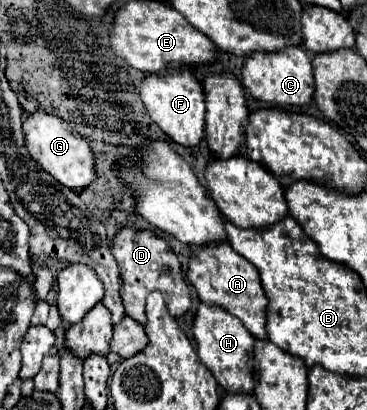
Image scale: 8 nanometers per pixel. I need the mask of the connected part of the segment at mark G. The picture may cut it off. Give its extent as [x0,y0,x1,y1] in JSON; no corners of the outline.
[24,112,96,188]

